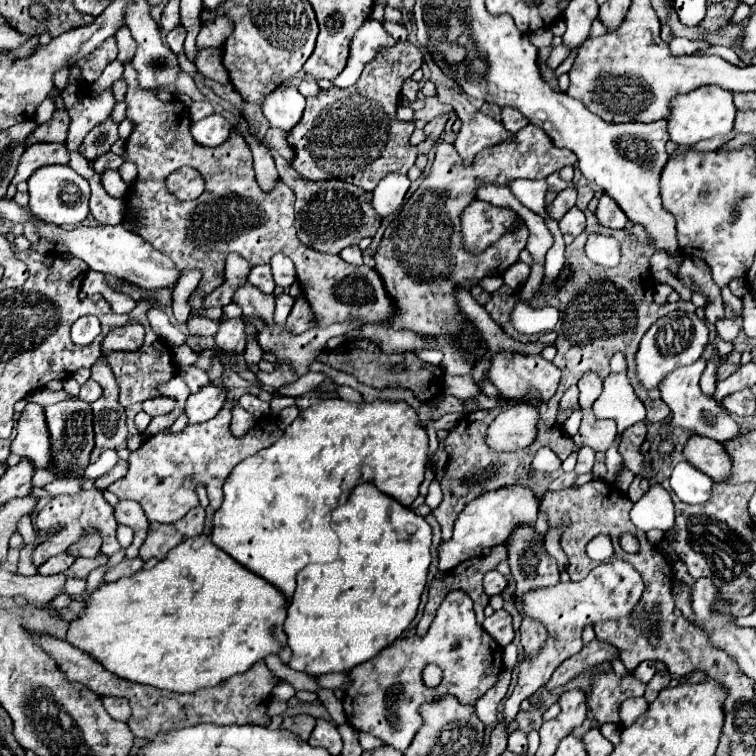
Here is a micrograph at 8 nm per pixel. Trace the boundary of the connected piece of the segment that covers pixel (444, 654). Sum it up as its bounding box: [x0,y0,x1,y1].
[344,590,504,752]

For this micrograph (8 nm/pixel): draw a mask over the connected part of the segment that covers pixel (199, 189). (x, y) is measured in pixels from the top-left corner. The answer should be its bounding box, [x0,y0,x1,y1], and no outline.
[166,168,205,200]

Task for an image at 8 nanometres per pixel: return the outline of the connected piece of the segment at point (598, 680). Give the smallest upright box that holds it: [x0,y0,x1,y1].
[588,672,644,724]

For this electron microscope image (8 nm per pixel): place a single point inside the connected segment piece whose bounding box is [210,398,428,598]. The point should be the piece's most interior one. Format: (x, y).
(275, 518)

